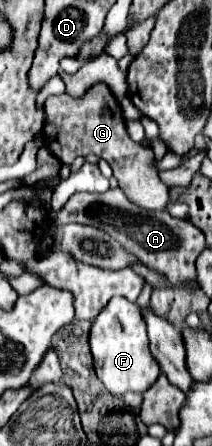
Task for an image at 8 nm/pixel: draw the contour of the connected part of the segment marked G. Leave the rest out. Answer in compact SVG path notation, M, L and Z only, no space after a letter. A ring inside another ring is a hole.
M103 82L93 84L79 98L67 92L49 96L45 100L45 124L43 124L45 146L63 164L71 164L77 156L87 154L95 154L107 160L115 178L119 180L119 188L127 194L127 198L131 198L137 206L143 206L145 210L163 210L169 204L169 186L165 186L157 176L153 152L129 138L123 120L123 110L117 108L119 102L111 94L109 86Z

